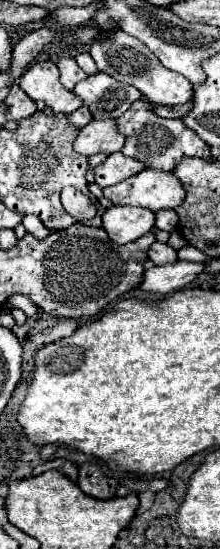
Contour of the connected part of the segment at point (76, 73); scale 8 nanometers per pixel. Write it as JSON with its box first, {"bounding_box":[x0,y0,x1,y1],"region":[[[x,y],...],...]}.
{"bounding_box":[57,56,87,90],"region":[[[71,56],[61,58],[61,60],[57,62],[57,66],[59,66],[59,72],[61,72],[61,84],[63,84],[67,90],[73,90],[73,86],[75,86],[79,80],[87,78],[87,74],[77,66],[75,58],[71,58]]]}

